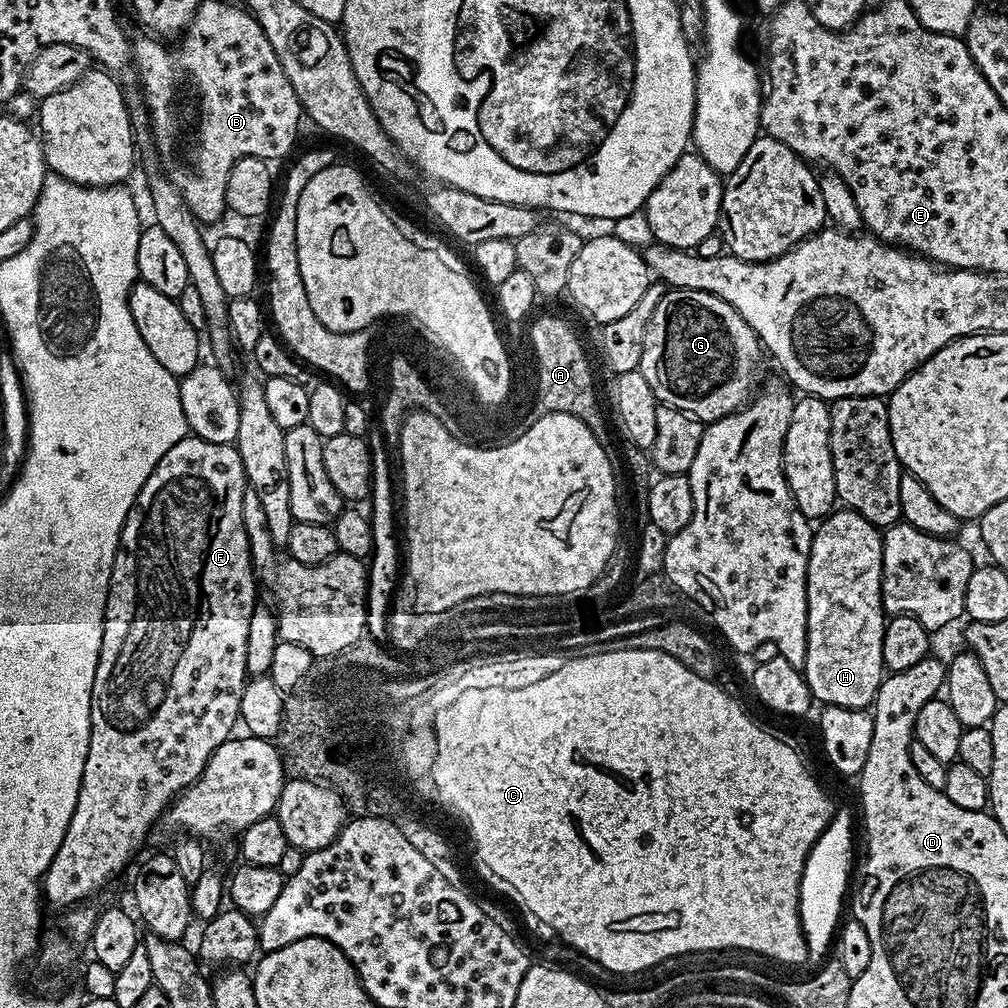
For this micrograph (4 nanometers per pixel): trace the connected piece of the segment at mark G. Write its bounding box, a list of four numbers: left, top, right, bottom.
[638,288,762,422]

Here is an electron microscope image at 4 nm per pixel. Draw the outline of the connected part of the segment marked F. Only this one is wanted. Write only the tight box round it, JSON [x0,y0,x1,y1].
[42,434,258,910]

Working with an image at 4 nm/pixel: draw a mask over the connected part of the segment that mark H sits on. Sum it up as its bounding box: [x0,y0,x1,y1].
[804,508,886,709]

